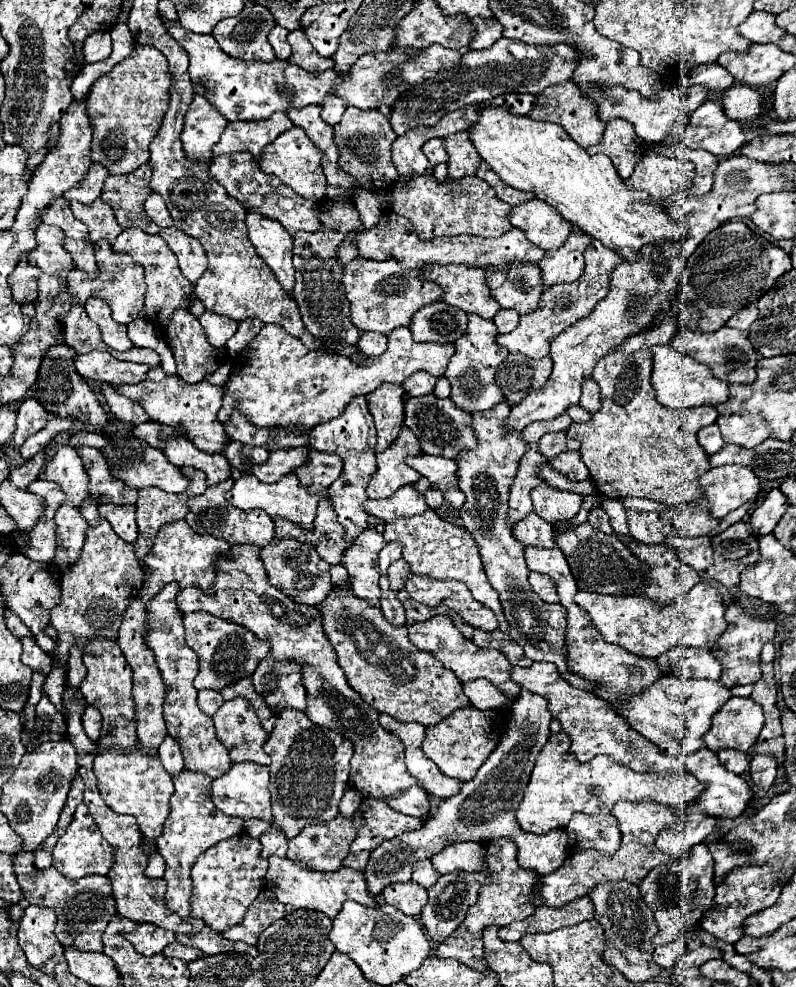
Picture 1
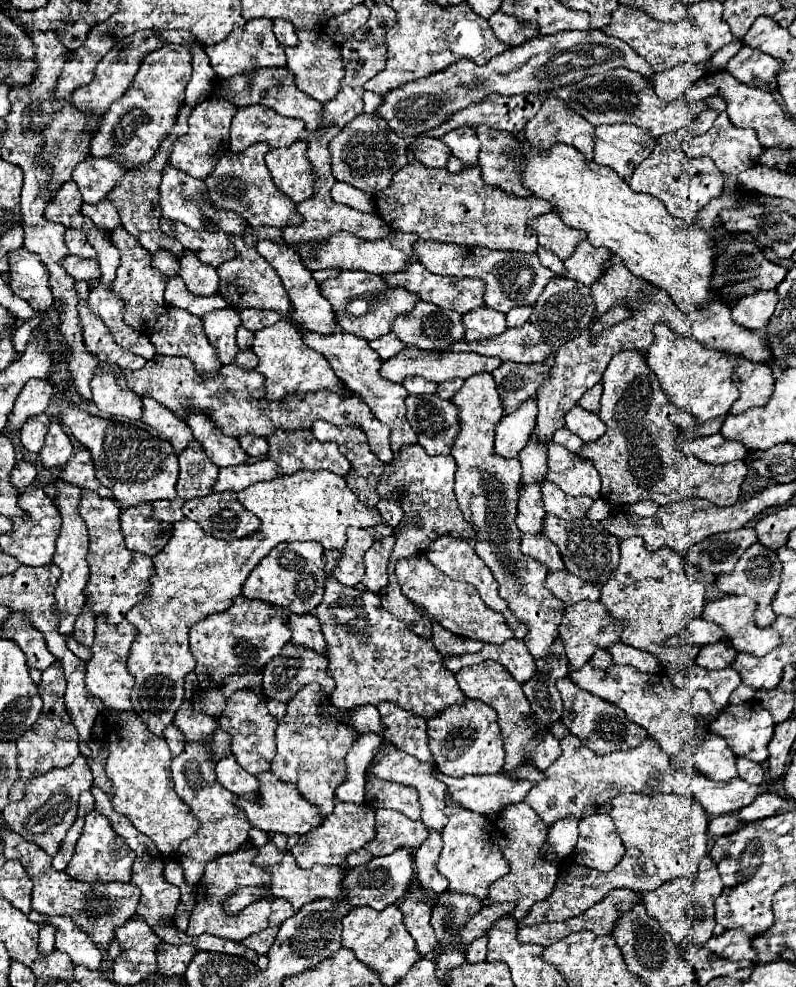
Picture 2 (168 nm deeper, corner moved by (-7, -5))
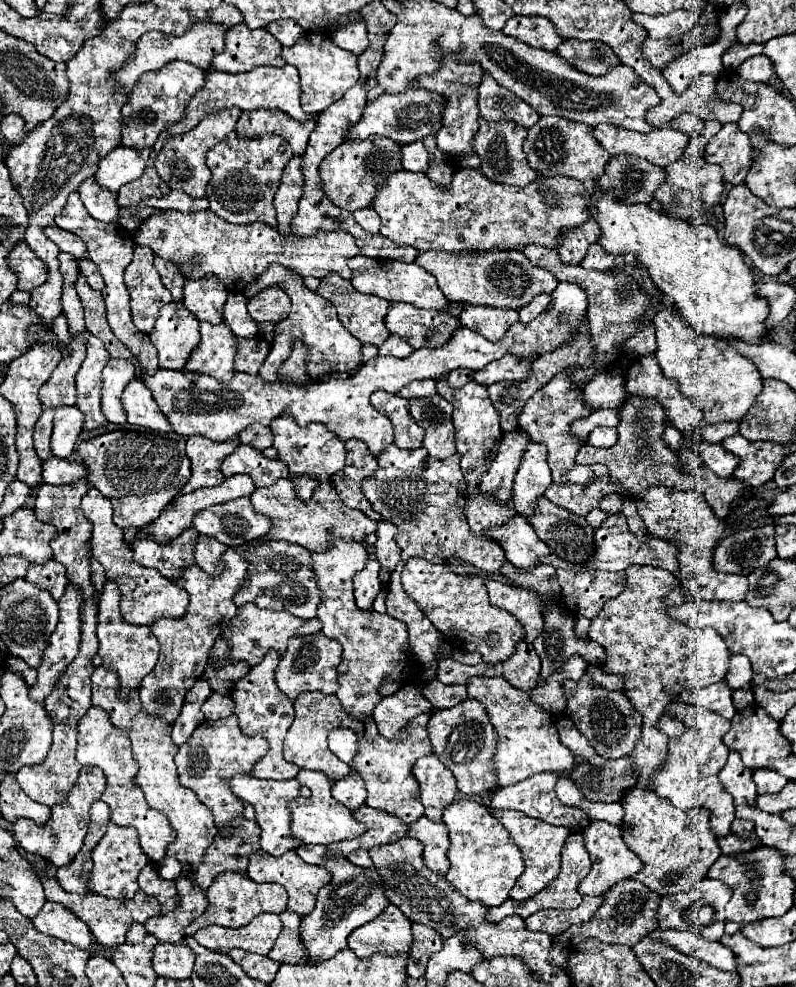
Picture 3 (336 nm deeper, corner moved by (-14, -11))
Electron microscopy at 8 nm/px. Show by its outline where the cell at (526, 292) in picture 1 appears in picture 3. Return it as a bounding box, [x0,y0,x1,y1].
[416,251,558,309]

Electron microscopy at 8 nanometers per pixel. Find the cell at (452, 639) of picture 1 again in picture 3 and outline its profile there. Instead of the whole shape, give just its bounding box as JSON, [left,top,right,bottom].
[466,677,574,787]

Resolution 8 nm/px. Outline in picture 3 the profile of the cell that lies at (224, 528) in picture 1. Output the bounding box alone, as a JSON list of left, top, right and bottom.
[194,497,270,545]

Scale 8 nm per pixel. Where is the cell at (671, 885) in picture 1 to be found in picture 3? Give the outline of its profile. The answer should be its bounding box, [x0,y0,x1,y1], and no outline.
[658,879,732,941]

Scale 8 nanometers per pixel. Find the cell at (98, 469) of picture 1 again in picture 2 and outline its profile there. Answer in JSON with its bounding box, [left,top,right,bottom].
[59,447,111,497]

